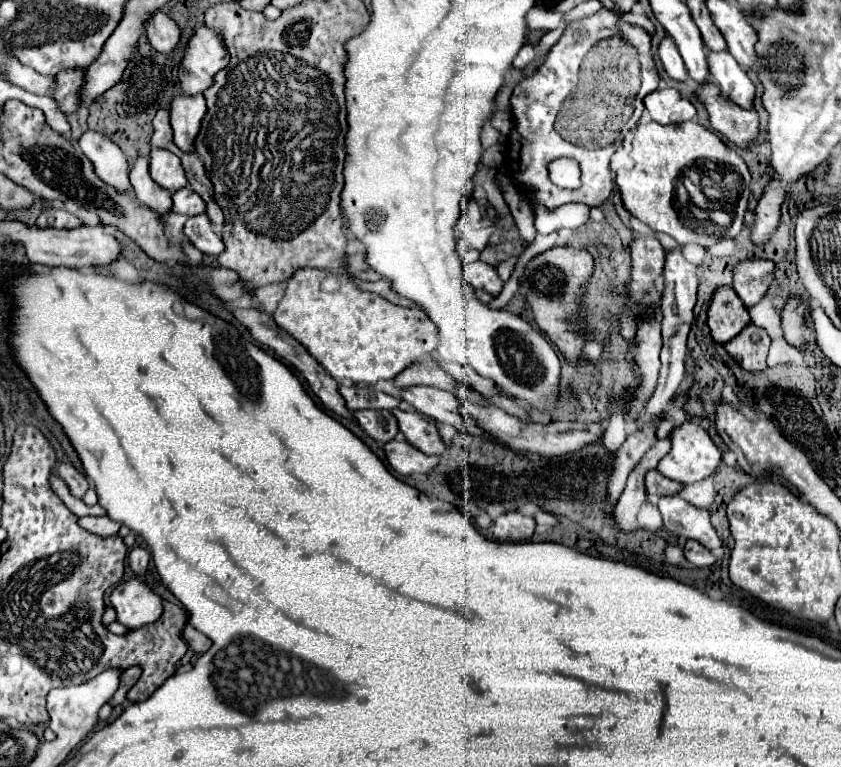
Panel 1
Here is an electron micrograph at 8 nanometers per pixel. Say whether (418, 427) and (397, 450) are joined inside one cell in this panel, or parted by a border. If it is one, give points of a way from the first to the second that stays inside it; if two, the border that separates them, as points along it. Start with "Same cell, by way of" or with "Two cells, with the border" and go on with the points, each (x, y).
Two cells, with the border (406, 441), (410, 443), (410, 445), (416, 447), (418, 451), (426, 453), (426, 455), (441, 456)

